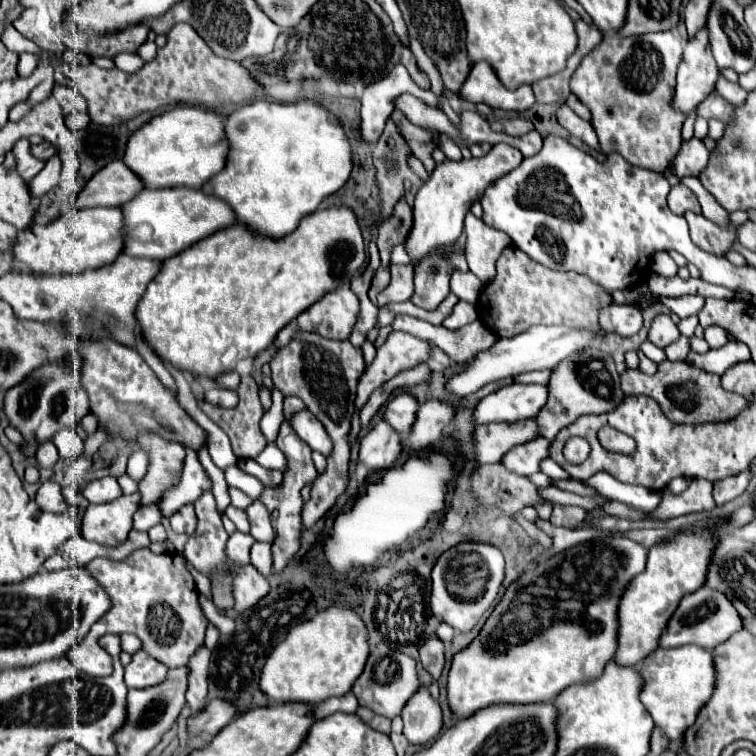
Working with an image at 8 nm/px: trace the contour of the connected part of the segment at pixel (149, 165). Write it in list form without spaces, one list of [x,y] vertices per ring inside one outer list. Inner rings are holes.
[[[189,105],[175,107],[155,115],[129,137],[123,163],[141,179],[145,189],[201,189],[201,185],[217,175],[225,165],[229,145],[225,141],[223,123],[225,117],[217,115],[215,111]]]

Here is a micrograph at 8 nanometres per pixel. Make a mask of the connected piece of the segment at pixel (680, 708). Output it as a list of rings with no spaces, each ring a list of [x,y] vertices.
[[[683,645],[677,649],[655,649],[637,669],[643,677],[641,687],[641,703],[649,711],[655,721],[655,727],[663,729],[670,739],[683,736],[685,729],[693,725],[699,709],[709,701],[715,683],[715,669],[711,661],[711,653],[697,645]]]

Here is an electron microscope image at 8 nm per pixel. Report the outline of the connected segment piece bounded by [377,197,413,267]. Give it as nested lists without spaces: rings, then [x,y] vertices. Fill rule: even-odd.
[[[401,197],[393,209],[393,215],[377,225],[377,247],[381,253],[381,265],[389,265],[391,249],[405,241],[413,223],[411,207],[407,205],[405,197]]]

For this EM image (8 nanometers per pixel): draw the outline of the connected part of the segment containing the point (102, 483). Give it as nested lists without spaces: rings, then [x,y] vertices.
[[[117,477],[95,479],[83,489],[83,497],[89,499],[89,503],[109,503],[121,495],[123,491],[121,491],[121,485],[117,483]]]

